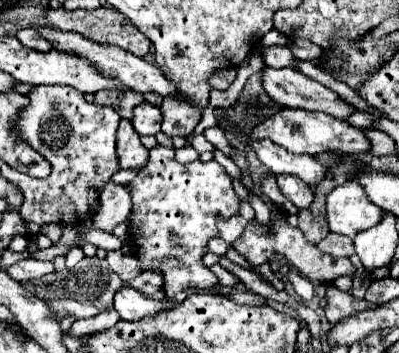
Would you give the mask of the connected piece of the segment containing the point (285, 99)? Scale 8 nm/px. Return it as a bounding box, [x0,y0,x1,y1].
[263,67,353,119]

